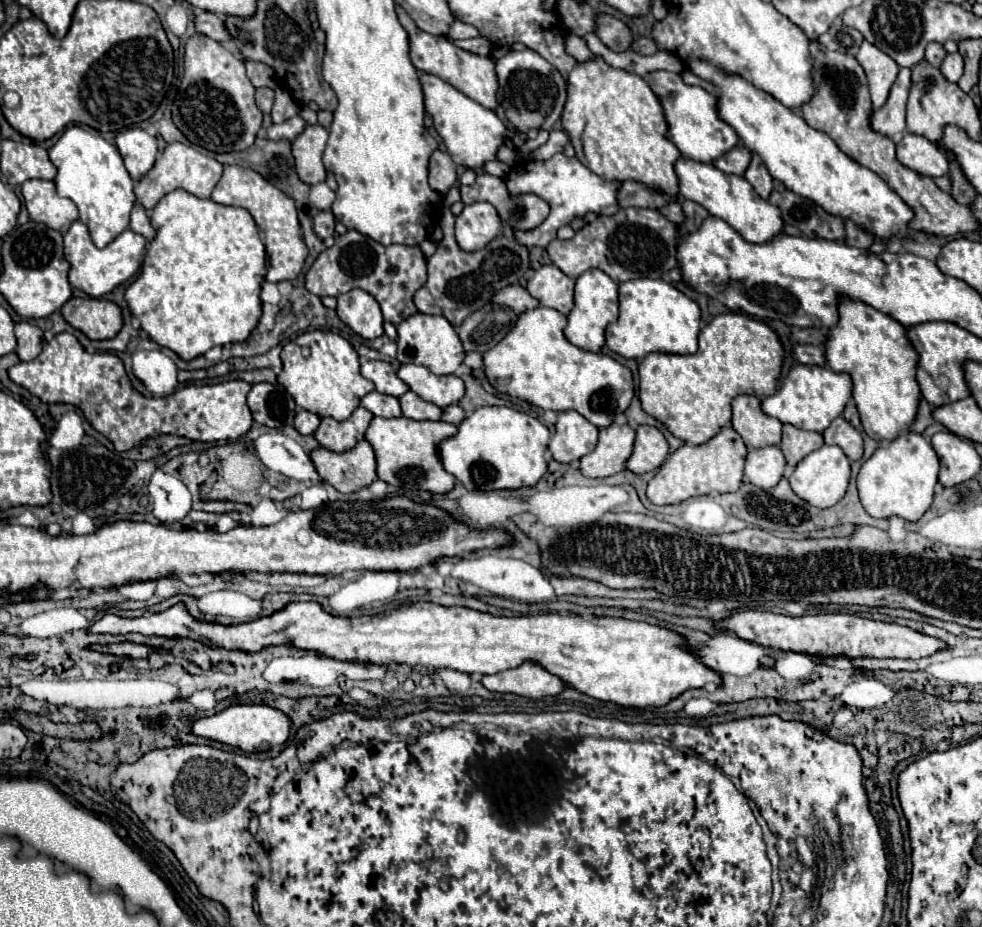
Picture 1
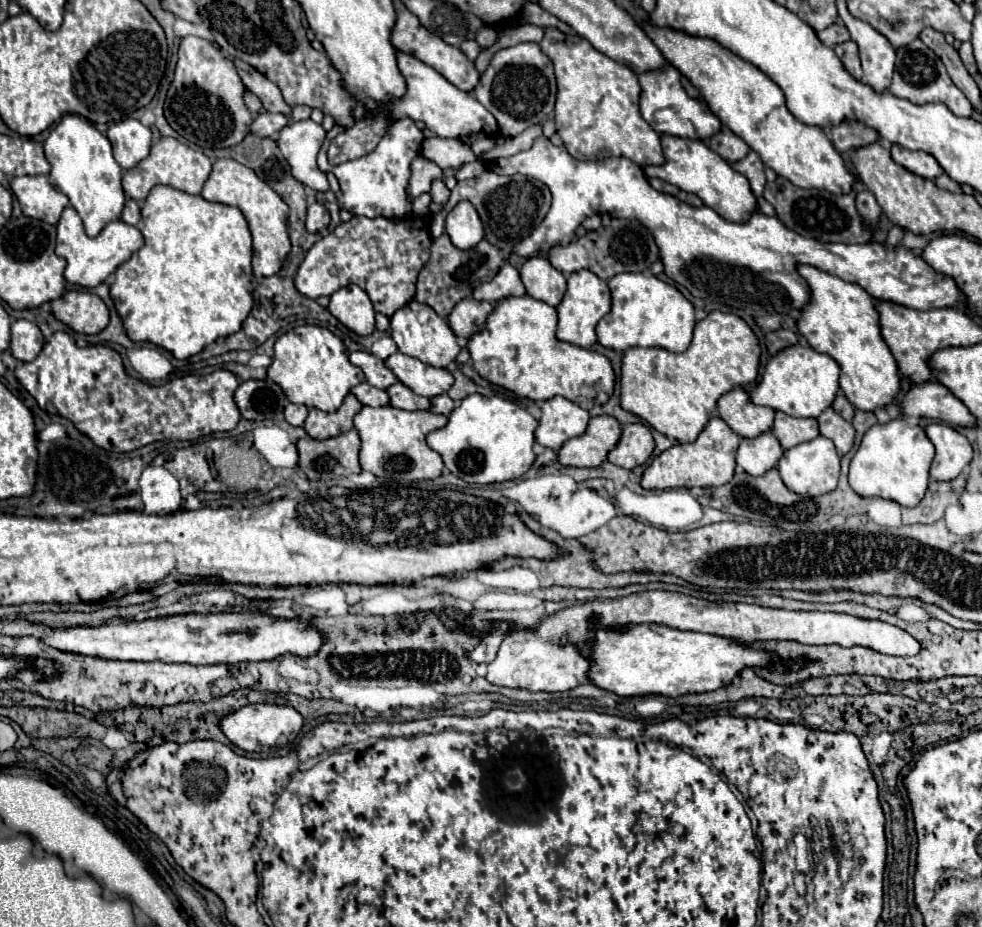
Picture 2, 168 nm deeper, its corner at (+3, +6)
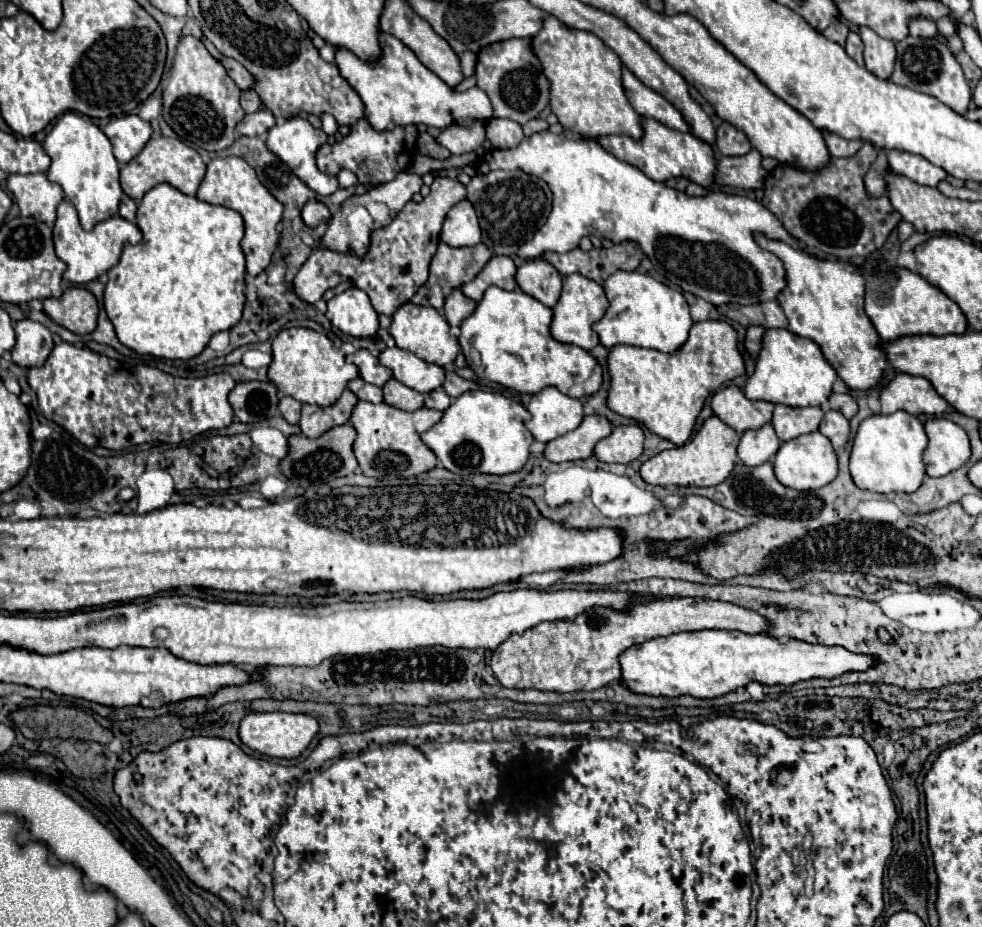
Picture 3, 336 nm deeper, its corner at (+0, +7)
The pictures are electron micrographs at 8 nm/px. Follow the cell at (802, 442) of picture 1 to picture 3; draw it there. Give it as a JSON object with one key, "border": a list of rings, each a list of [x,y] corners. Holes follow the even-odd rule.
{"border":[[[777,404],[773,412],[773,428],[779,436],[779,440],[789,442],[801,434],[815,432],[821,424],[823,410],[821,408],[791,408]]]}

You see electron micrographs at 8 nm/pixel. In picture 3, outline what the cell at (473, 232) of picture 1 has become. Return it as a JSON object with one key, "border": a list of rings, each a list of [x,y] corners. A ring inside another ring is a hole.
{"border":[[[469,200],[457,202],[445,216],[441,240],[453,248],[457,246],[475,246],[481,240],[481,228],[477,214]]]}

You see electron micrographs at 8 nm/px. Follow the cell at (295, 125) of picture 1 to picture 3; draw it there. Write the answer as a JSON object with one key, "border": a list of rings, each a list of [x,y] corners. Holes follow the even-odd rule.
{"border":[[[259,110],[259,112],[247,114],[243,122],[237,124],[237,132],[243,136],[265,136],[275,124],[277,120],[269,110]]]}

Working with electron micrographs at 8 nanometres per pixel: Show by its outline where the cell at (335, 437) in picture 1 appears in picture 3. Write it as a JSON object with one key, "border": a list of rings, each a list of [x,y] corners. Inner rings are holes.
{"border":[[[345,390],[333,406],[321,408],[321,406],[303,404],[301,420],[299,420],[301,432],[307,438],[319,438],[327,430],[331,430],[335,426],[341,426],[341,424],[347,424],[357,402],[359,402],[357,396],[351,390]]]}

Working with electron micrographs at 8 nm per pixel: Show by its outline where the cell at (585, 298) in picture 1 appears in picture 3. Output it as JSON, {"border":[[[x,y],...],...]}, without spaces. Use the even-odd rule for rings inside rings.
{"border":[[[571,274],[565,276],[563,280],[563,292],[559,302],[553,308],[553,322],[551,322],[551,334],[559,342],[575,344],[583,350],[591,350],[593,346],[599,344],[599,336],[591,330],[591,326],[603,318],[609,302],[605,296],[605,290],[601,284],[597,284],[591,278],[585,278],[581,274]]]}

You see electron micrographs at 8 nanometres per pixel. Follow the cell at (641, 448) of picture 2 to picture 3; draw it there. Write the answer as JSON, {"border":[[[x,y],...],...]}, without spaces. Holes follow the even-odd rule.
{"border":[[[617,426],[613,428],[613,434],[603,438],[595,446],[595,458],[601,462],[619,462],[629,464],[641,456],[645,448],[645,434],[639,426]]]}

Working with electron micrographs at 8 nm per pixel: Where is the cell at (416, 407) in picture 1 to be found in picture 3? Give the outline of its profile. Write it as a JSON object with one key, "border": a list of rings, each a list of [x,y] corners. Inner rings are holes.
{"border":[[[391,378],[385,386],[383,386],[383,394],[385,394],[385,402],[393,408],[399,408],[399,410],[419,410],[423,408],[423,394],[415,392],[413,388],[401,384],[399,380]]]}

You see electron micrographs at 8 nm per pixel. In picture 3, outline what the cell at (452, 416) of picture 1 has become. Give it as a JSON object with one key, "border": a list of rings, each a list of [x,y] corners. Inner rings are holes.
{"border":[[[439,388],[439,390],[433,390],[433,392],[429,392],[425,396],[425,406],[443,412],[443,410],[447,410],[451,406],[451,398],[443,392],[443,388]]]}

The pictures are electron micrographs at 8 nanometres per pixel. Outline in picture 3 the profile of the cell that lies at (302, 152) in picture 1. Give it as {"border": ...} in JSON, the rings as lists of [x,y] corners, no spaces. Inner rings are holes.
{"border":[[[291,118],[291,120],[285,120],[277,126],[273,126],[267,134],[267,148],[277,154],[291,170],[297,178],[301,178],[311,190],[315,190],[317,194],[321,196],[329,196],[337,190],[337,178],[335,176],[327,176],[323,172],[319,172],[317,164],[315,164],[315,154],[319,150],[321,144],[327,142],[327,134],[321,130],[321,128],[315,128],[309,120],[303,120],[303,118]]]}

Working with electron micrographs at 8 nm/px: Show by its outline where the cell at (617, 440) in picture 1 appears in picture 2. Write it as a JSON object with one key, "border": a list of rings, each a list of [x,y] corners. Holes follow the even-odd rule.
{"border":[[[610,415],[592,417],[580,437],[568,439],[560,451],[558,461],[570,467],[596,467],[606,461],[608,451],[620,441],[622,427]]]}

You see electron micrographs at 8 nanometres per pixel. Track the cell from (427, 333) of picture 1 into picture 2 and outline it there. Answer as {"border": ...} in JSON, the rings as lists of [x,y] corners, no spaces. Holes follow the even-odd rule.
{"border":[[[410,301],[390,317],[390,337],[396,341],[400,353],[416,357],[432,367],[448,367],[448,363],[452,363],[460,353],[460,345],[456,343],[456,335],[452,333],[450,325],[428,305],[418,301]]]}

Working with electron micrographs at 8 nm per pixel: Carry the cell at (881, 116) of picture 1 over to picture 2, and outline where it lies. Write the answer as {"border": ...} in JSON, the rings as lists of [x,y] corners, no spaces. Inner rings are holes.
{"border":[[[844,121],[836,127],[832,127],[832,143],[838,153],[848,153],[860,147],[866,147],[870,143],[878,141],[878,133],[874,129],[868,129],[866,125],[858,121]]]}

